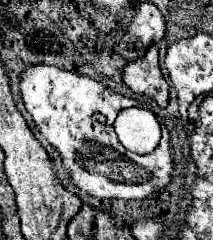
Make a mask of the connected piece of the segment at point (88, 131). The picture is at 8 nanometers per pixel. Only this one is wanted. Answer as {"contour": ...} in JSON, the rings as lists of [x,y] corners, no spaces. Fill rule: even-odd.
{"contour":[[[30,64],[24,68],[20,74],[20,94],[26,110],[32,116],[32,122],[48,140],[48,144],[60,154],[62,166],[76,188],[100,200],[142,200],[160,192],[170,182],[174,164],[168,130],[164,126],[160,144],[144,156],[128,152],[114,134],[114,118],[118,112],[130,106],[140,106],[140,100],[120,96],[92,78],[44,64]]]}

